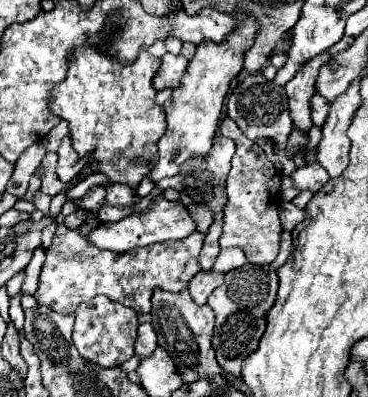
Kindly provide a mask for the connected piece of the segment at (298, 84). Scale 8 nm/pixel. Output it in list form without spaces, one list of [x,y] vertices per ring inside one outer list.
[[[321,53],[313,57],[307,65],[299,69],[299,73],[285,85],[287,97],[289,97],[289,111],[293,117],[295,129],[301,133],[307,133],[313,127],[311,119],[311,107],[309,101],[315,95],[315,79],[319,75],[319,67],[329,59],[327,53]]]

